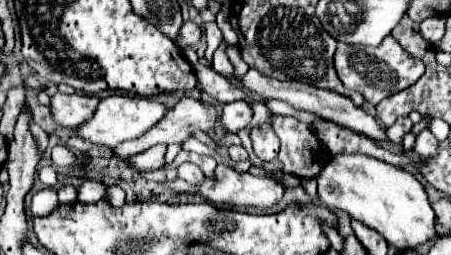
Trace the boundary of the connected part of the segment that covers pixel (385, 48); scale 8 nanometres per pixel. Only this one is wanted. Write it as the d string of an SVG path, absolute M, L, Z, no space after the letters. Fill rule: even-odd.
M388 35L378 47L338 43L338 49L334 53L334 69L340 77L340 81L344 83L344 87L362 93L362 97L366 101L370 101L372 105L378 105L382 99L414 85L424 73L424 63L420 59L412 57L410 53L406 53L396 43L396 39L392 39Z

